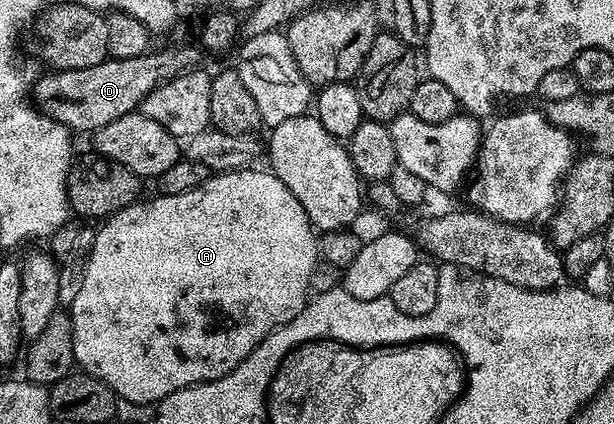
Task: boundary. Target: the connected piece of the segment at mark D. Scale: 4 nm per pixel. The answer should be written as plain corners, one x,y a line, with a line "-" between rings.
196,45
168,47
165,51
154,49
129,59
109,57
98,65
90,65
86,69
53,70
48,73
52,75
44,75
37,83
35,80
31,84
30,99
36,110
58,121
69,131
95,133
98,129
102,129
102,125
110,125
110,121
118,121
118,117
133,114
155,87
160,87
174,77
199,68
200,54
201,48

